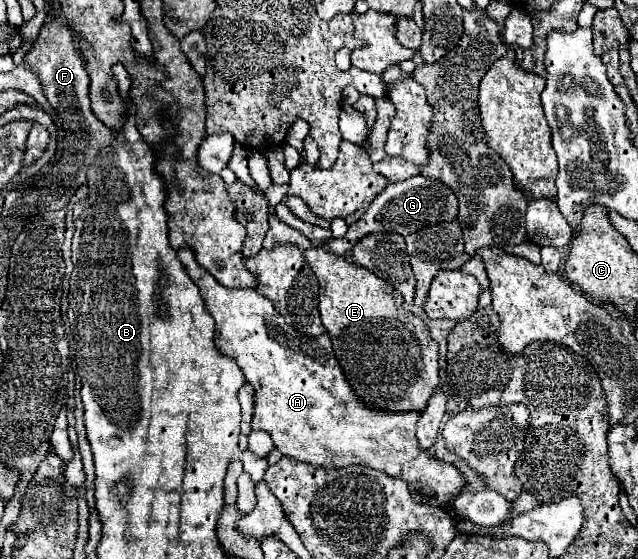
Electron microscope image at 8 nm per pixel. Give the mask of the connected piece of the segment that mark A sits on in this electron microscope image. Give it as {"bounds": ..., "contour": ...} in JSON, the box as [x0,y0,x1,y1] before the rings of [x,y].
{"bounds":[177,248,465,506],"contour":[[[181,248],[177,250],[177,254],[191,280],[199,286],[199,292],[207,304],[209,314],[215,318],[217,350],[239,364],[247,384],[251,384],[255,390],[251,428],[269,432],[271,440],[275,442],[281,454],[319,468],[341,468],[351,464],[363,464],[381,470],[389,476],[403,478],[409,484],[411,496],[417,502],[431,506],[439,506],[443,504],[443,500],[451,500],[463,490],[465,480],[455,466],[435,460],[433,456],[429,456],[429,452],[419,452],[415,440],[415,424],[419,420],[417,412],[403,412],[403,414],[383,412],[359,402],[359,398],[351,392],[351,386],[347,384],[335,360],[331,338],[327,332],[319,338],[299,336],[299,332],[295,332],[285,322],[285,318],[273,308],[271,300],[257,294],[255,290],[237,290],[221,286],[205,268],[197,264],[191,248]]]}

